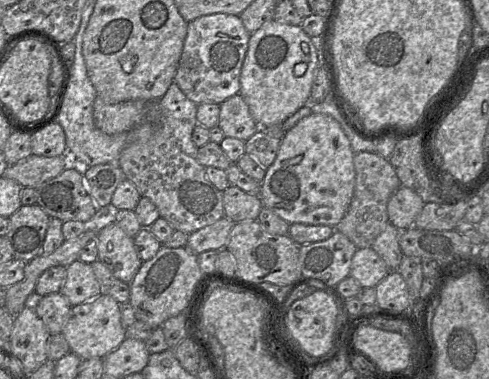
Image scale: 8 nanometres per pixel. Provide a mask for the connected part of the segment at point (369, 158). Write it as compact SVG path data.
M356 152L353 164L355 168L353 197L344 217L334 228L343 233L357 249L360 249L371 247L376 237L389 223L387 204L401 183L389 160L377 152Z

